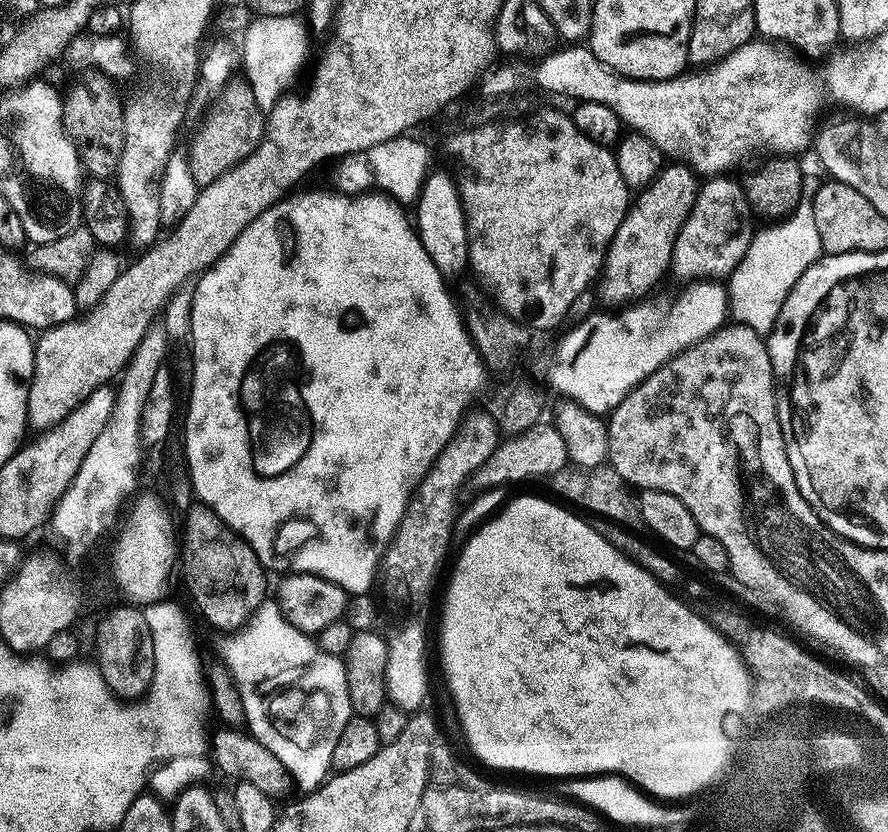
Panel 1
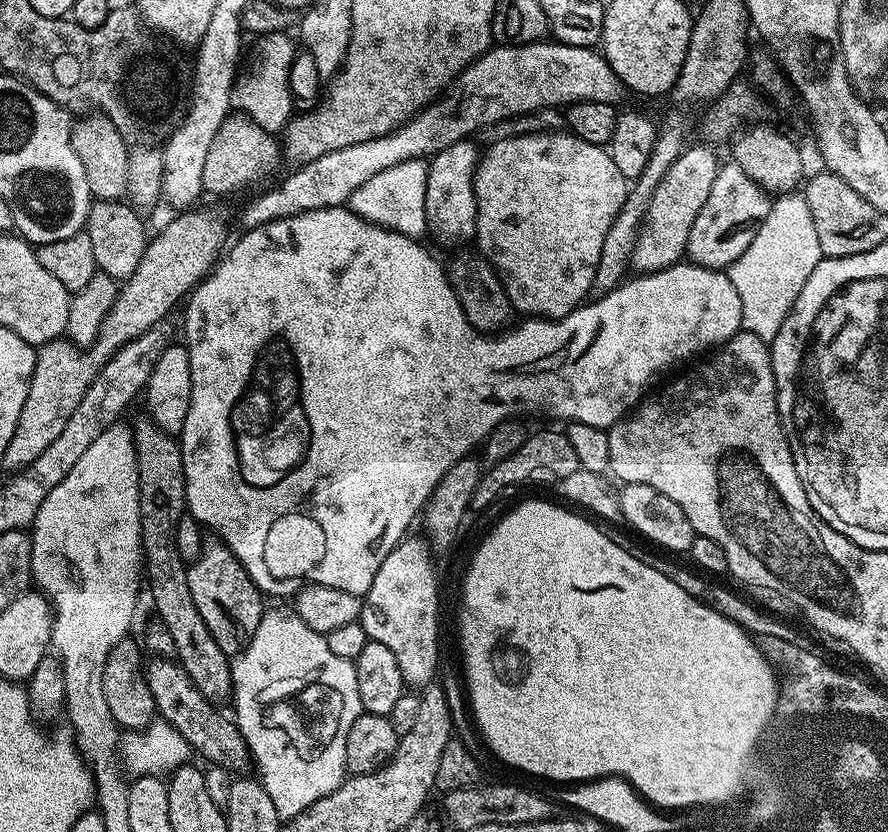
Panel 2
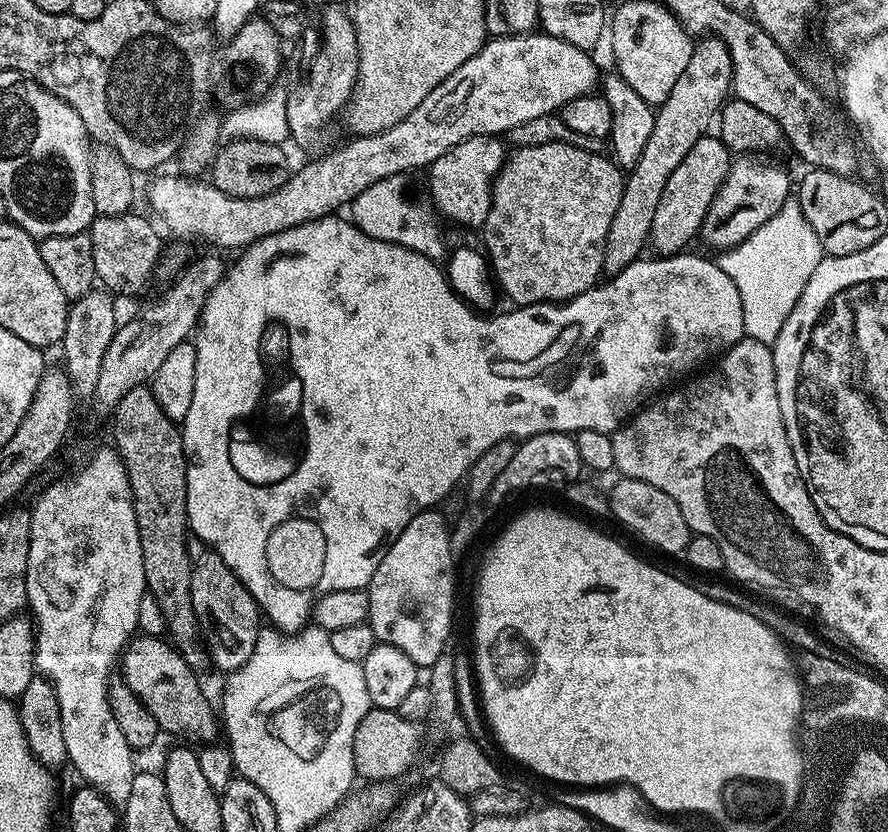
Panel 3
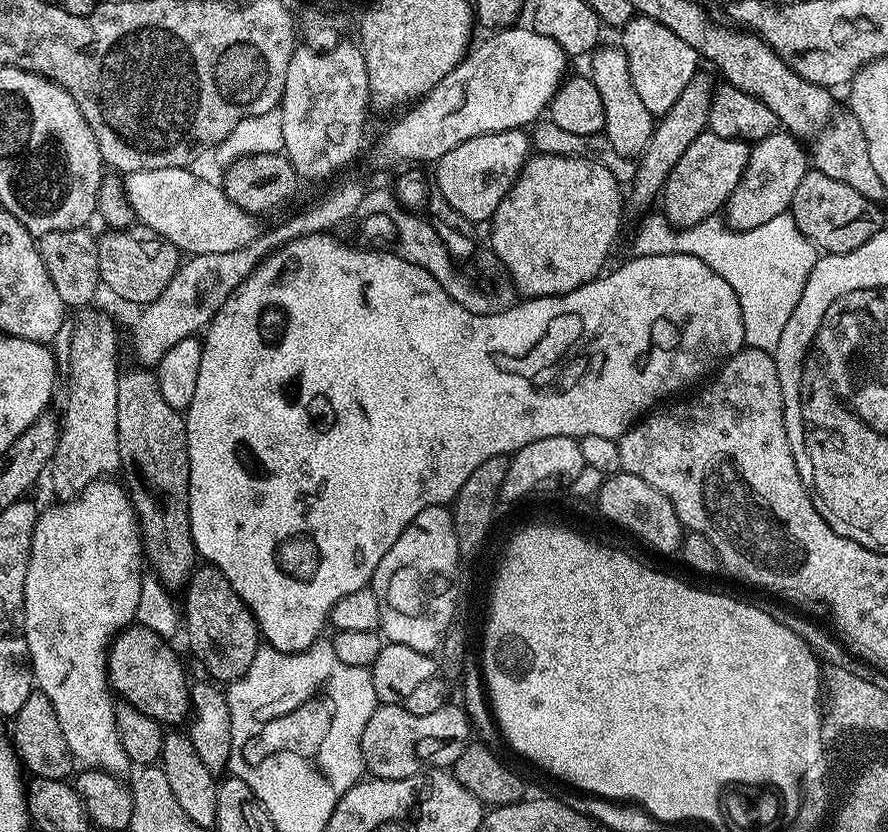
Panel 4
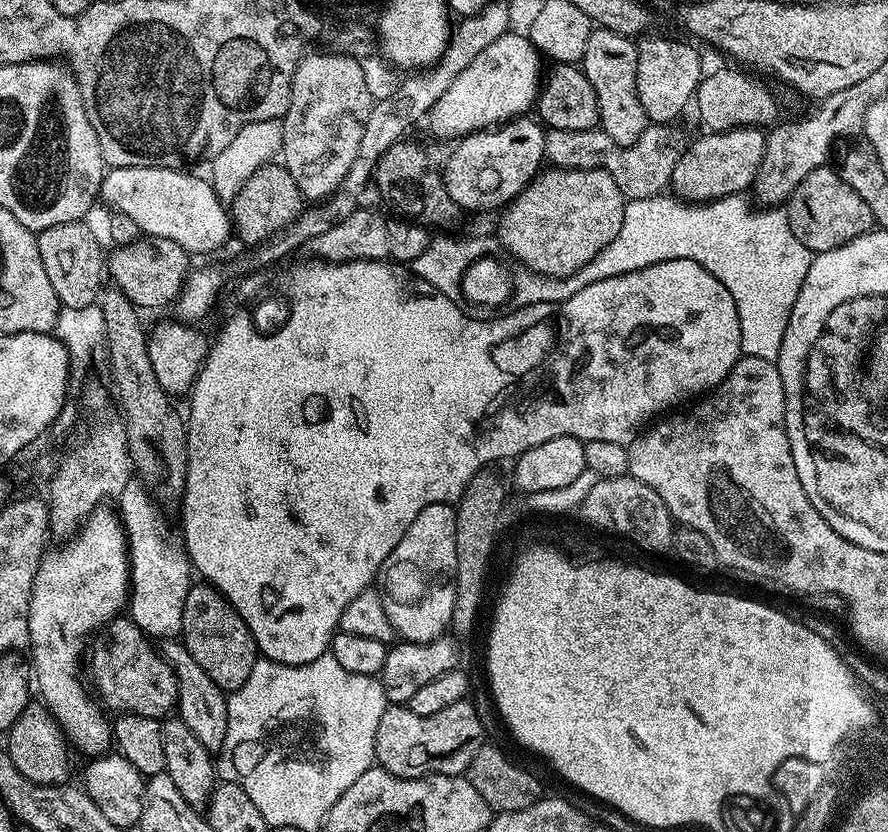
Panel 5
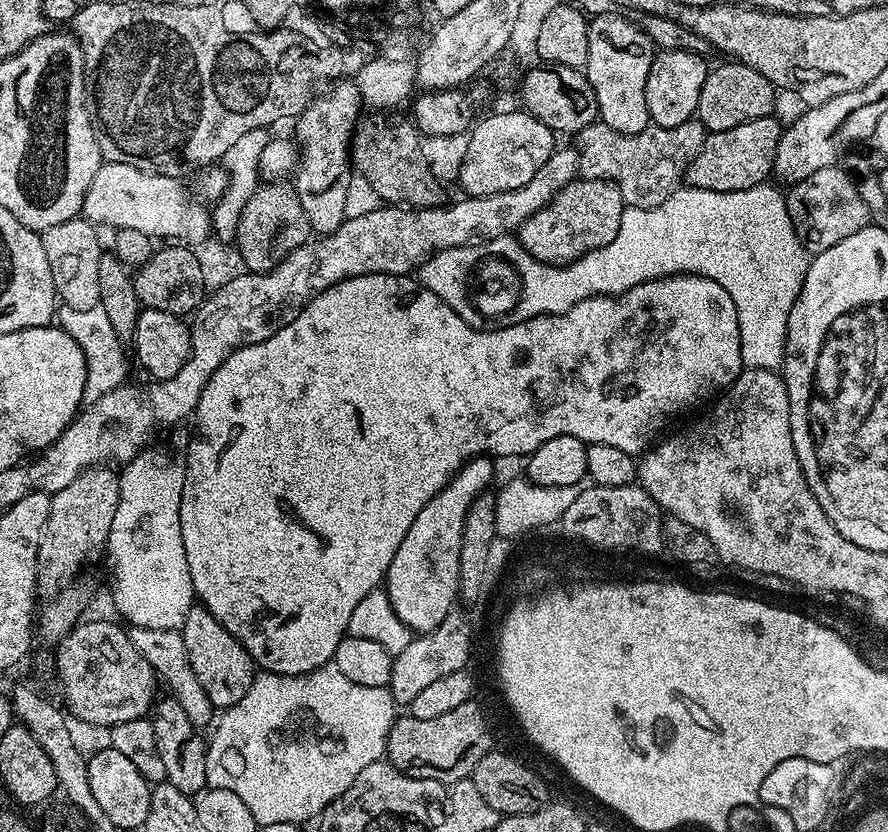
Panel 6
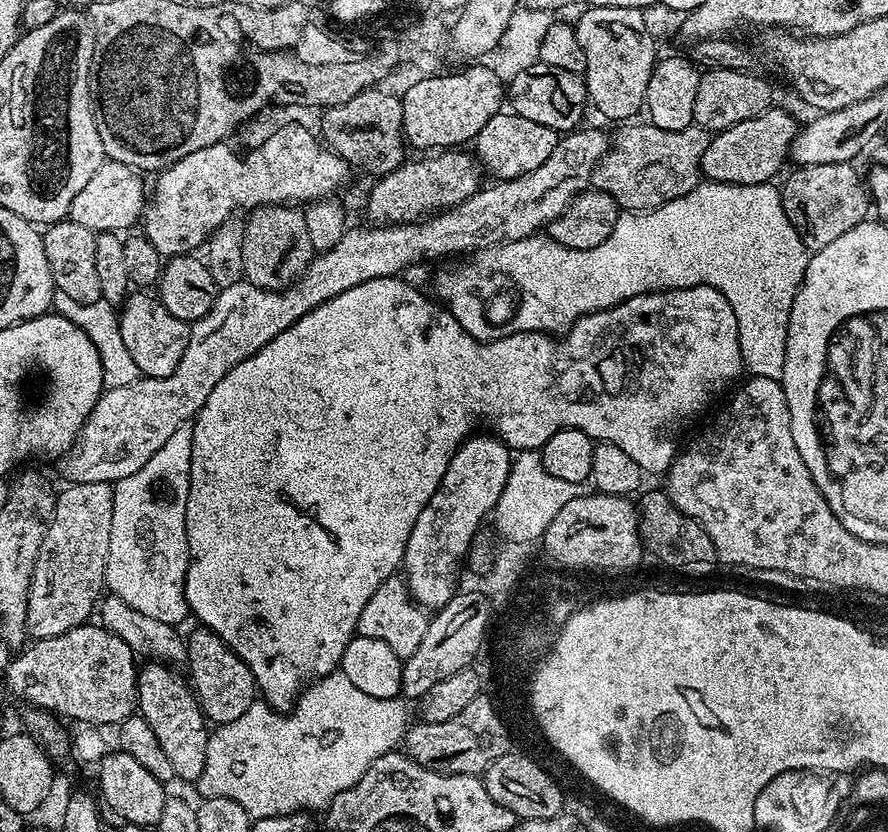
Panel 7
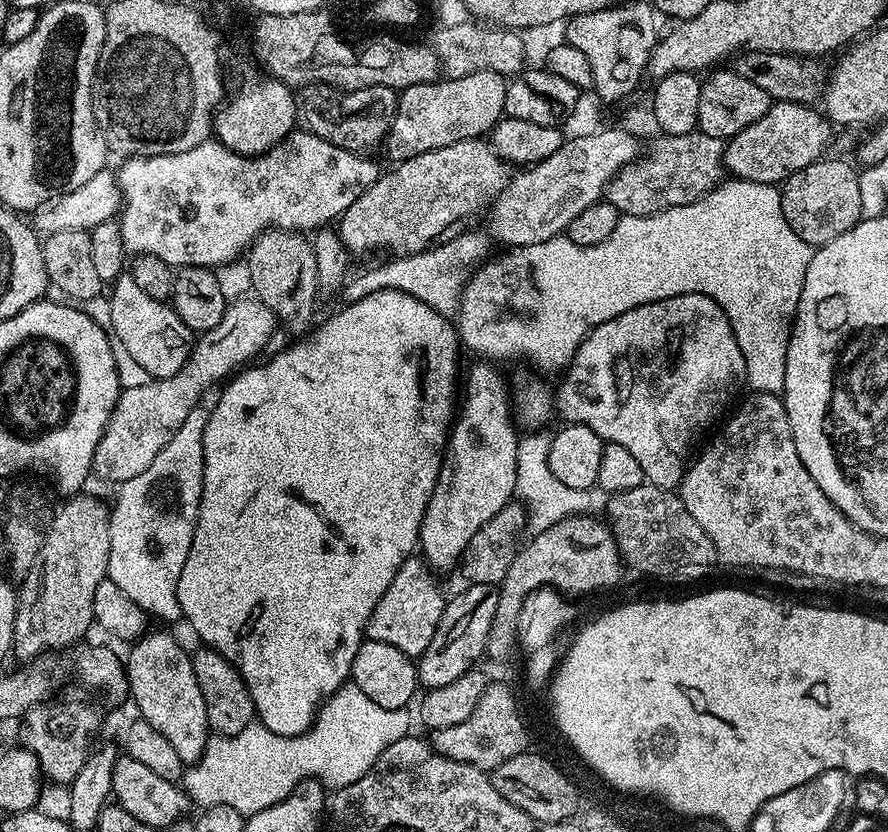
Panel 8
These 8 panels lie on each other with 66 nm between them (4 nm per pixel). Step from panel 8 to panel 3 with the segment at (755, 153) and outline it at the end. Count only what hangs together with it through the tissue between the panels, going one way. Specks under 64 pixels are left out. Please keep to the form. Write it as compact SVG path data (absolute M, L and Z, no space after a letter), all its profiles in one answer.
M705 134L694 142L693 149L670 174L666 188L662 192L661 202L654 213L650 248L661 256L674 256L685 251L692 239L700 236L710 202L718 194L726 174L732 169L733 153L721 142L719 135Z

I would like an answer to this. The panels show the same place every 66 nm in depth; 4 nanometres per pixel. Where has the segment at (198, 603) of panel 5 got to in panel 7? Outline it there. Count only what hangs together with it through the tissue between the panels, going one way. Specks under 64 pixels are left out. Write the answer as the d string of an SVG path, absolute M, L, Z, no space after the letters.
M196 626L192 633L187 633L186 643L187 675L196 693L196 701L204 711L205 720L219 726L242 718L242 714L246 714L246 710L250 710L250 706L258 700L256 679L250 666L246 666L246 662L242 662L238 654L234 654L232 647L222 642L222 638L218 638L218 634L214 634L209 628Z

